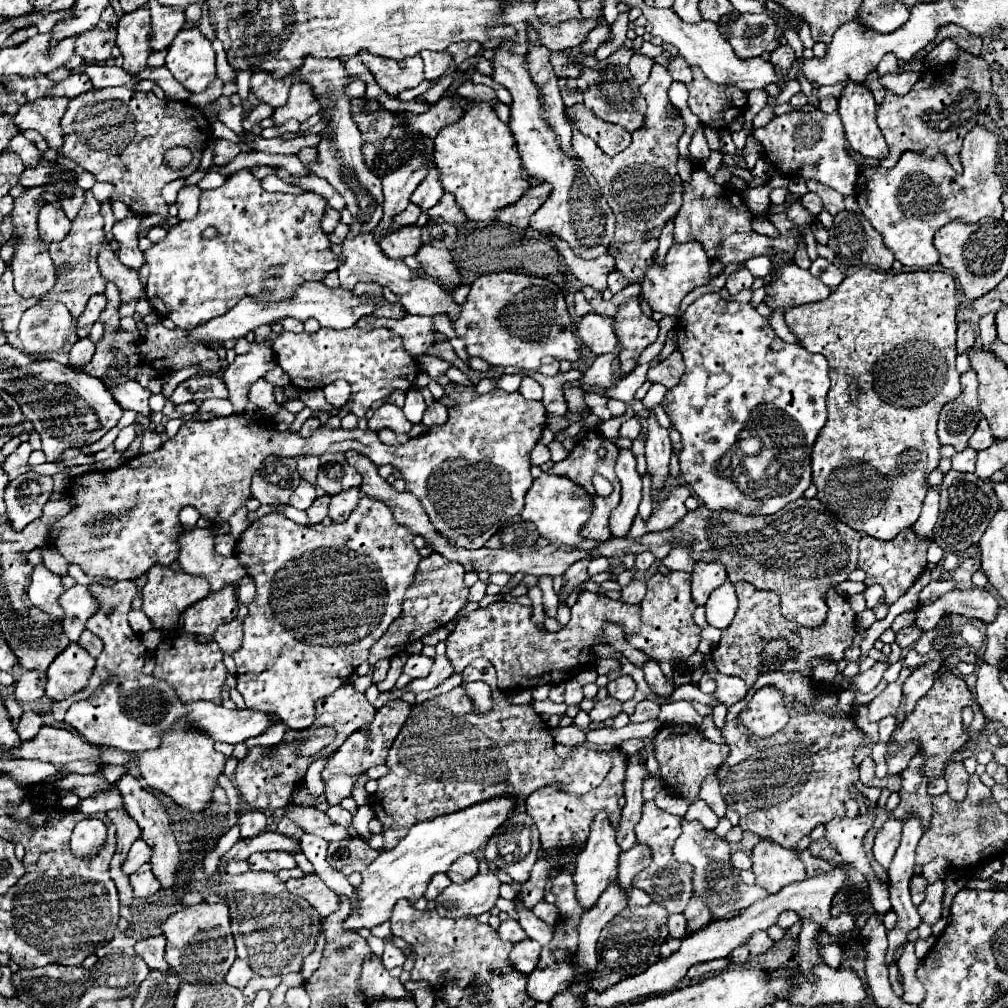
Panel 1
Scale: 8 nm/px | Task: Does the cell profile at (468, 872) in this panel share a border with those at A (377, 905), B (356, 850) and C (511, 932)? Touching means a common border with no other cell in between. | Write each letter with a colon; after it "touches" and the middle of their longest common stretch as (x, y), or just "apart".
A: touches (457, 859)
B: apart
C: apart

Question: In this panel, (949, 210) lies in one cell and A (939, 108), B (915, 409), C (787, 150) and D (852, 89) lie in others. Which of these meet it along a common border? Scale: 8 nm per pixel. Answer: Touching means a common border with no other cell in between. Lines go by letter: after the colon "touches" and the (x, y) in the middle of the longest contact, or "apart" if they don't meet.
A: touches (935, 154)
B: touches (914, 269)
C: touches (856, 166)
D: touches (857, 151)

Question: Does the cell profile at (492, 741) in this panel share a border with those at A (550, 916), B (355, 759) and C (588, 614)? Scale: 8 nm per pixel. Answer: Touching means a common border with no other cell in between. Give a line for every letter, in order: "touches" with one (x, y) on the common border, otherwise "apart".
A: apart
B: touches (397, 735)
C: touches (493, 667)

